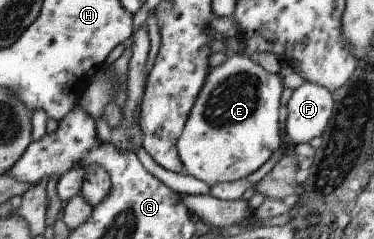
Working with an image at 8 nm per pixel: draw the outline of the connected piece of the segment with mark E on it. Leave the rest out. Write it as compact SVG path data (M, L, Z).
M228 53L227 59L207 72L184 128L177 138L175 149L183 164L183 172L212 186L242 180L259 169L269 156L277 152L283 136L279 123L280 95L283 88L277 73L265 71L243 54Z

